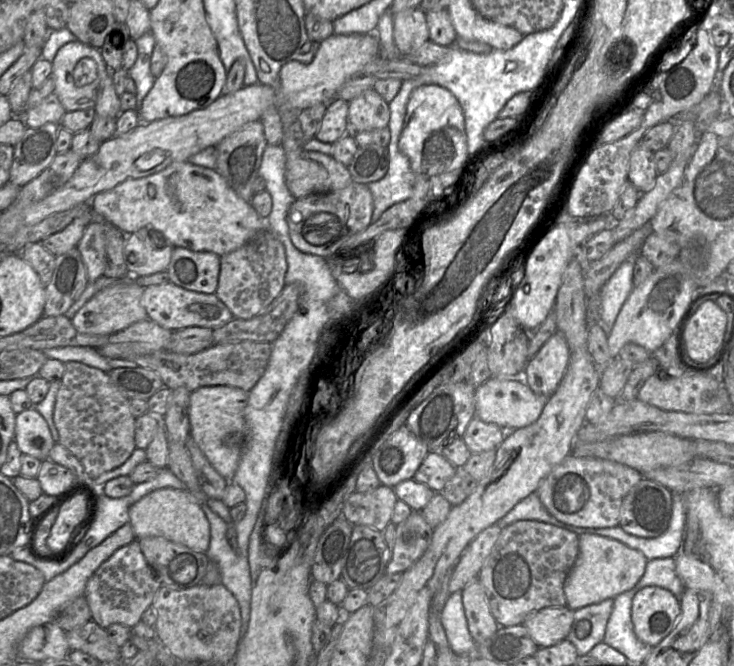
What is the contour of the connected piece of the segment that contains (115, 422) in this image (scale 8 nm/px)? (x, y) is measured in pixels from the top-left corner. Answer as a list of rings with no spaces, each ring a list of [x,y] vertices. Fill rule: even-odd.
[[[77,361],[64,363],[65,372],[60,380],[53,410],[53,421],[59,433],[59,441],[82,464],[87,476],[95,480],[101,474],[123,465],[136,449],[135,419],[130,400],[112,383],[108,373]]]

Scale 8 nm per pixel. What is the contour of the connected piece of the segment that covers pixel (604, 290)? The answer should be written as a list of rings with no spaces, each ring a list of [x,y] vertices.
[[[625,261],[600,290],[600,323],[607,335],[633,289],[633,268]]]

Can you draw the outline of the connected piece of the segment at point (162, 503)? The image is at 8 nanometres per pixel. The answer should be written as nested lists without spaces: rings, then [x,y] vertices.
[[[162,488],[151,492],[130,507],[129,523],[136,539],[163,537],[200,553],[209,548],[209,521],[197,499],[187,490]]]

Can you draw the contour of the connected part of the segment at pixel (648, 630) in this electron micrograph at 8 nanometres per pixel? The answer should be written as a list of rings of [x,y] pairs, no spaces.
[[[658,586],[644,587],[632,600],[634,632],[641,641],[655,647],[673,630],[680,613],[679,599],[670,591]]]

